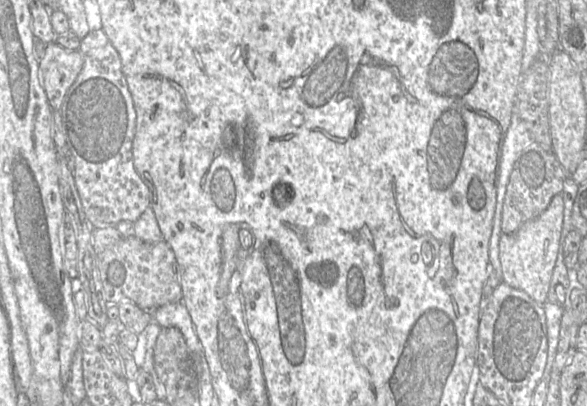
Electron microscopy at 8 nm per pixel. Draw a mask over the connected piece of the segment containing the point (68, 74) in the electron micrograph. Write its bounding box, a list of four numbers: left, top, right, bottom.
[39,41,83,111]

